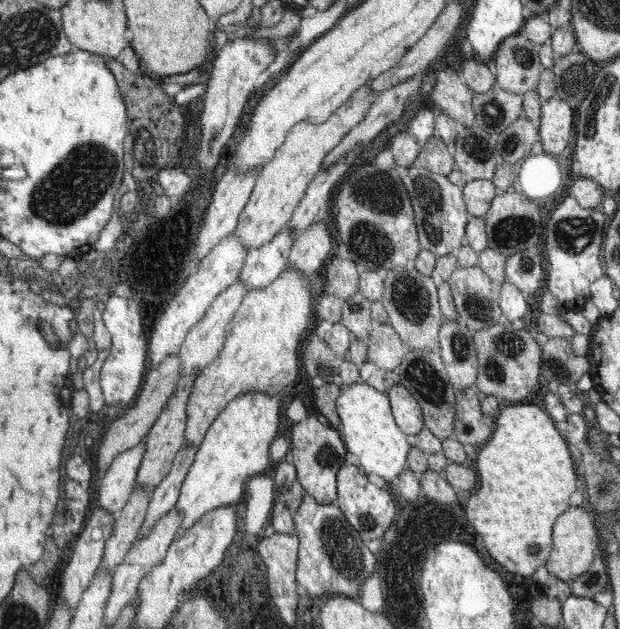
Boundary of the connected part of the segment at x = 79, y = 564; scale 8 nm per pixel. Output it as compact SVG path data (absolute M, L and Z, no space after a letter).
M96 506L87 517L82 532L78 534L78 537L72 539L74 548L72 548L72 554L70 554L69 564L66 564L64 570L62 570L60 578L61 592L57 594L61 594L62 598L67 602L67 606L73 610L80 602L82 594L86 592L86 588L90 586L90 583L95 578L97 569L101 566L102 556L104 556L104 546L106 546L106 540L112 534L112 524L114 522L116 522L116 514L108 513L106 509Z

